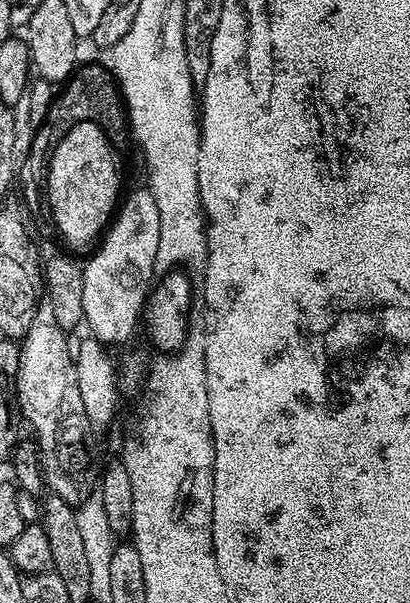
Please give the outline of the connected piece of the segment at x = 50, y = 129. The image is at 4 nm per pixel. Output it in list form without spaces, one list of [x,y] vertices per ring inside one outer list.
[[[87,63],[76,66],[71,73],[71,78],[66,80],[58,88],[57,94],[52,98],[49,109],[45,113],[45,117],[41,121],[41,125],[34,128],[35,136],[29,139],[31,148],[25,157],[25,161],[21,165],[21,179],[27,182],[27,199],[31,203],[46,204],[47,201],[47,170],[51,164],[53,153],[57,149],[57,145],[61,141],[61,137],[65,137],[65,133],[69,133],[69,129],[73,129],[73,125],[81,125],[82,123],[95,123],[105,134],[107,139],[116,148],[122,149],[126,145],[127,139],[129,143],[129,124],[127,122],[127,109],[123,102],[123,93],[119,90],[119,84],[116,83],[114,75],[106,66],[103,67],[99,63]]]

